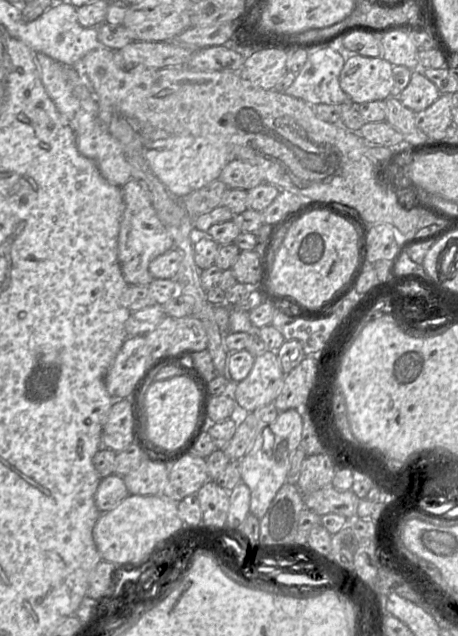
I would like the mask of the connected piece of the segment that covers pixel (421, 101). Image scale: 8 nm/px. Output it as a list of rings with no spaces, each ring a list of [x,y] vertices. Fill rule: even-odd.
[[[422,70],[411,71],[409,84],[400,93],[398,99],[406,108],[418,113],[433,104],[441,93]]]

